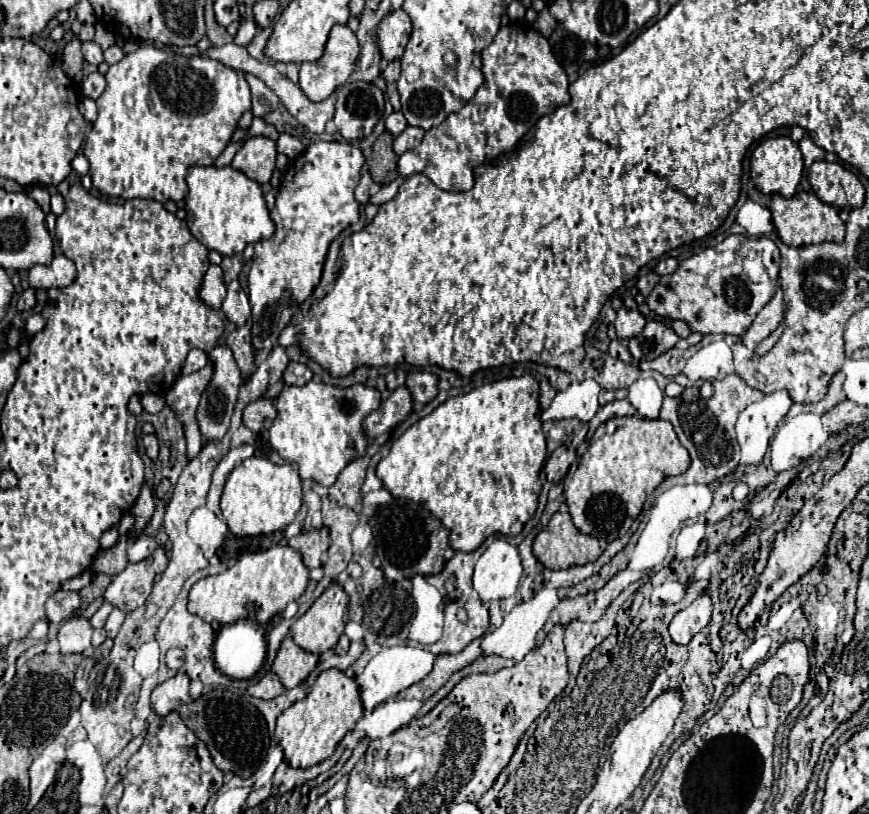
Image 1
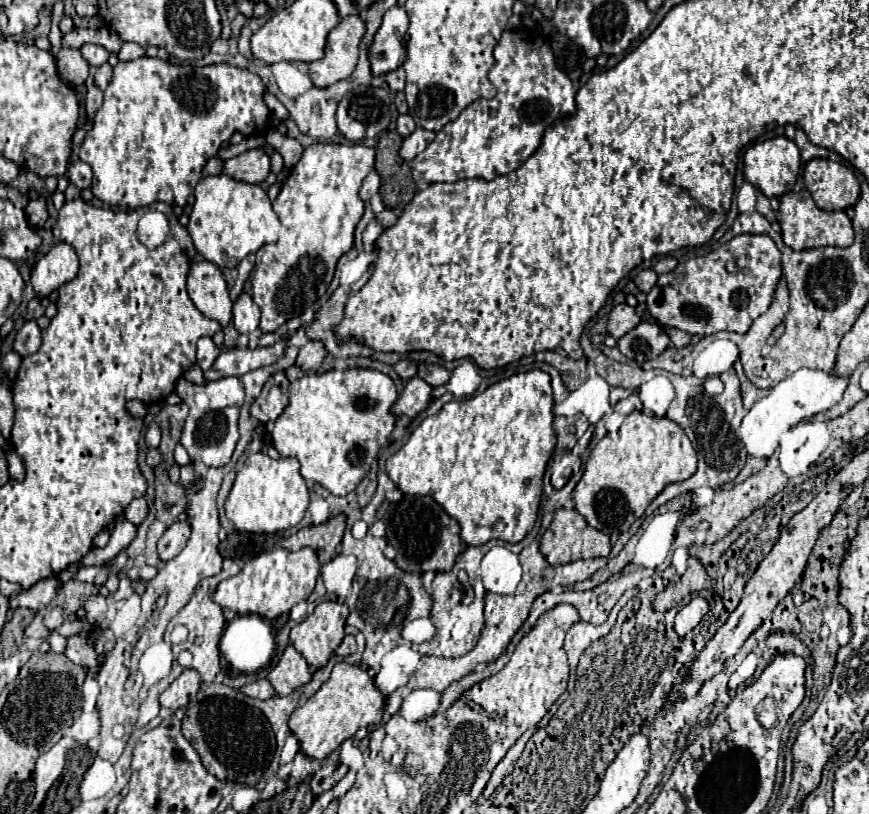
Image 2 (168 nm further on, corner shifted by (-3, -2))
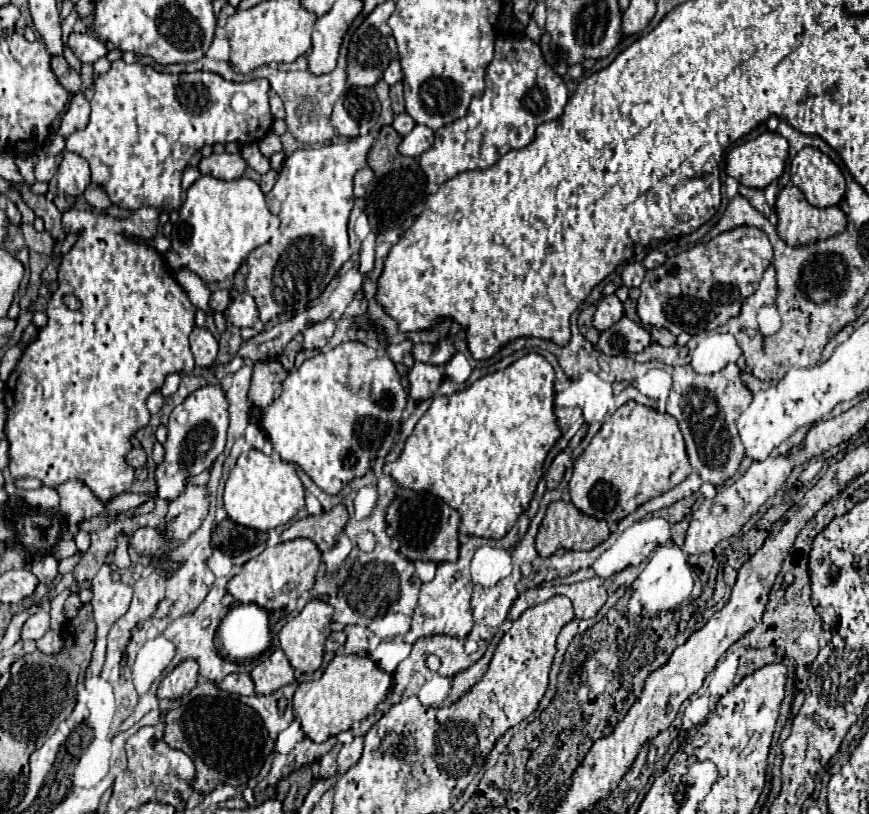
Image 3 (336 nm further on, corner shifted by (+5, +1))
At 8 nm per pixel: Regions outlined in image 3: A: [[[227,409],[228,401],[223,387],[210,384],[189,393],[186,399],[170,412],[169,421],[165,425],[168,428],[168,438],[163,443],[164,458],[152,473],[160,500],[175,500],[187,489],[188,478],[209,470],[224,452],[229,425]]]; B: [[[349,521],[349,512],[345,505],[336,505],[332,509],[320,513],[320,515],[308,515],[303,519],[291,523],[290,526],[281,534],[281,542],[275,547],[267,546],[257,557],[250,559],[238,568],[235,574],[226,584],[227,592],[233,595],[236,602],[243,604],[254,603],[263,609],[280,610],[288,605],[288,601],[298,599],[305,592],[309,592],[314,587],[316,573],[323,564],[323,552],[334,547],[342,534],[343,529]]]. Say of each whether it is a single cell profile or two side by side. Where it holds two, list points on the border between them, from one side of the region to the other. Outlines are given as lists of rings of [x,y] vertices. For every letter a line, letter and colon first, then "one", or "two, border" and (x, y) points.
A: one
B: two, border (281, 542), (292, 538), (305, 537), (309, 538), (322, 552)

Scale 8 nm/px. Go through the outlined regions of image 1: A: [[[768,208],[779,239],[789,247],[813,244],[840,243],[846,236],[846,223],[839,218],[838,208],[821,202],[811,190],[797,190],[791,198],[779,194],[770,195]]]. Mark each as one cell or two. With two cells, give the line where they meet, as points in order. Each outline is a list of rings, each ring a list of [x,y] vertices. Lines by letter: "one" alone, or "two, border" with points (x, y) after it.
A: one

